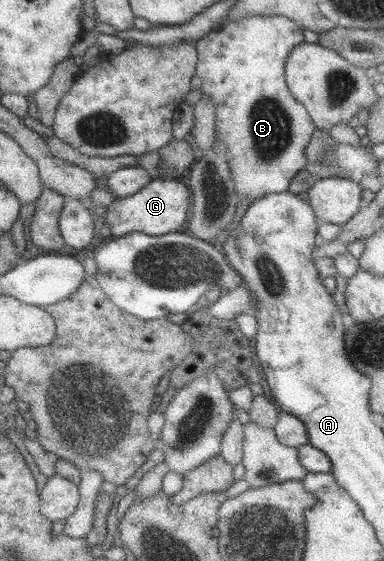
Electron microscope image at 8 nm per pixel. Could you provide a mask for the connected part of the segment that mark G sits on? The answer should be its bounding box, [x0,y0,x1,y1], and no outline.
[101,177,192,238]

